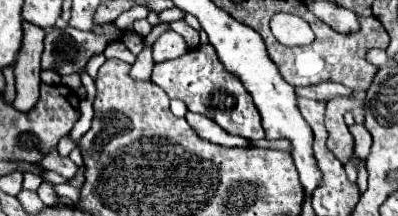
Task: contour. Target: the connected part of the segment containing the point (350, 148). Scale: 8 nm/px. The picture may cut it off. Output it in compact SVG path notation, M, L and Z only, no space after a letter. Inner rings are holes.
M360 94L350 98L334 98L328 102L325 111L325 127L328 131L327 147L342 162L346 164L354 152L354 138L344 122L344 114L364 103Z

